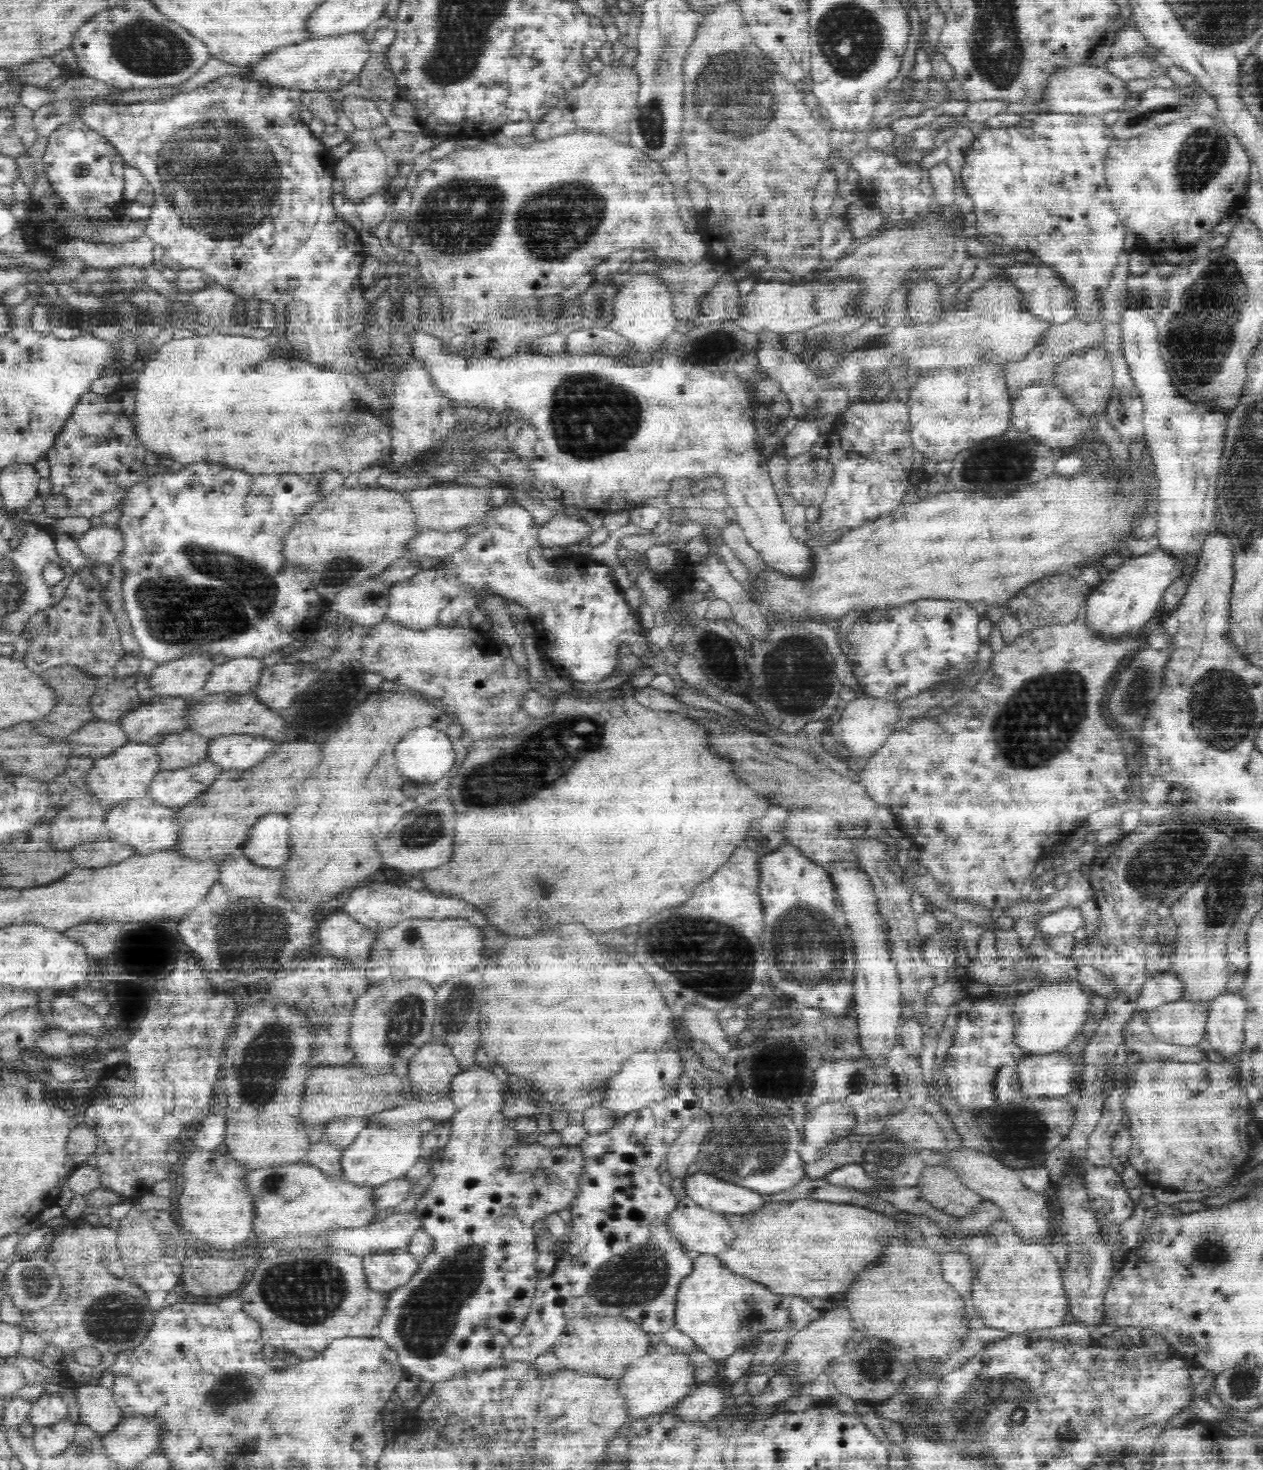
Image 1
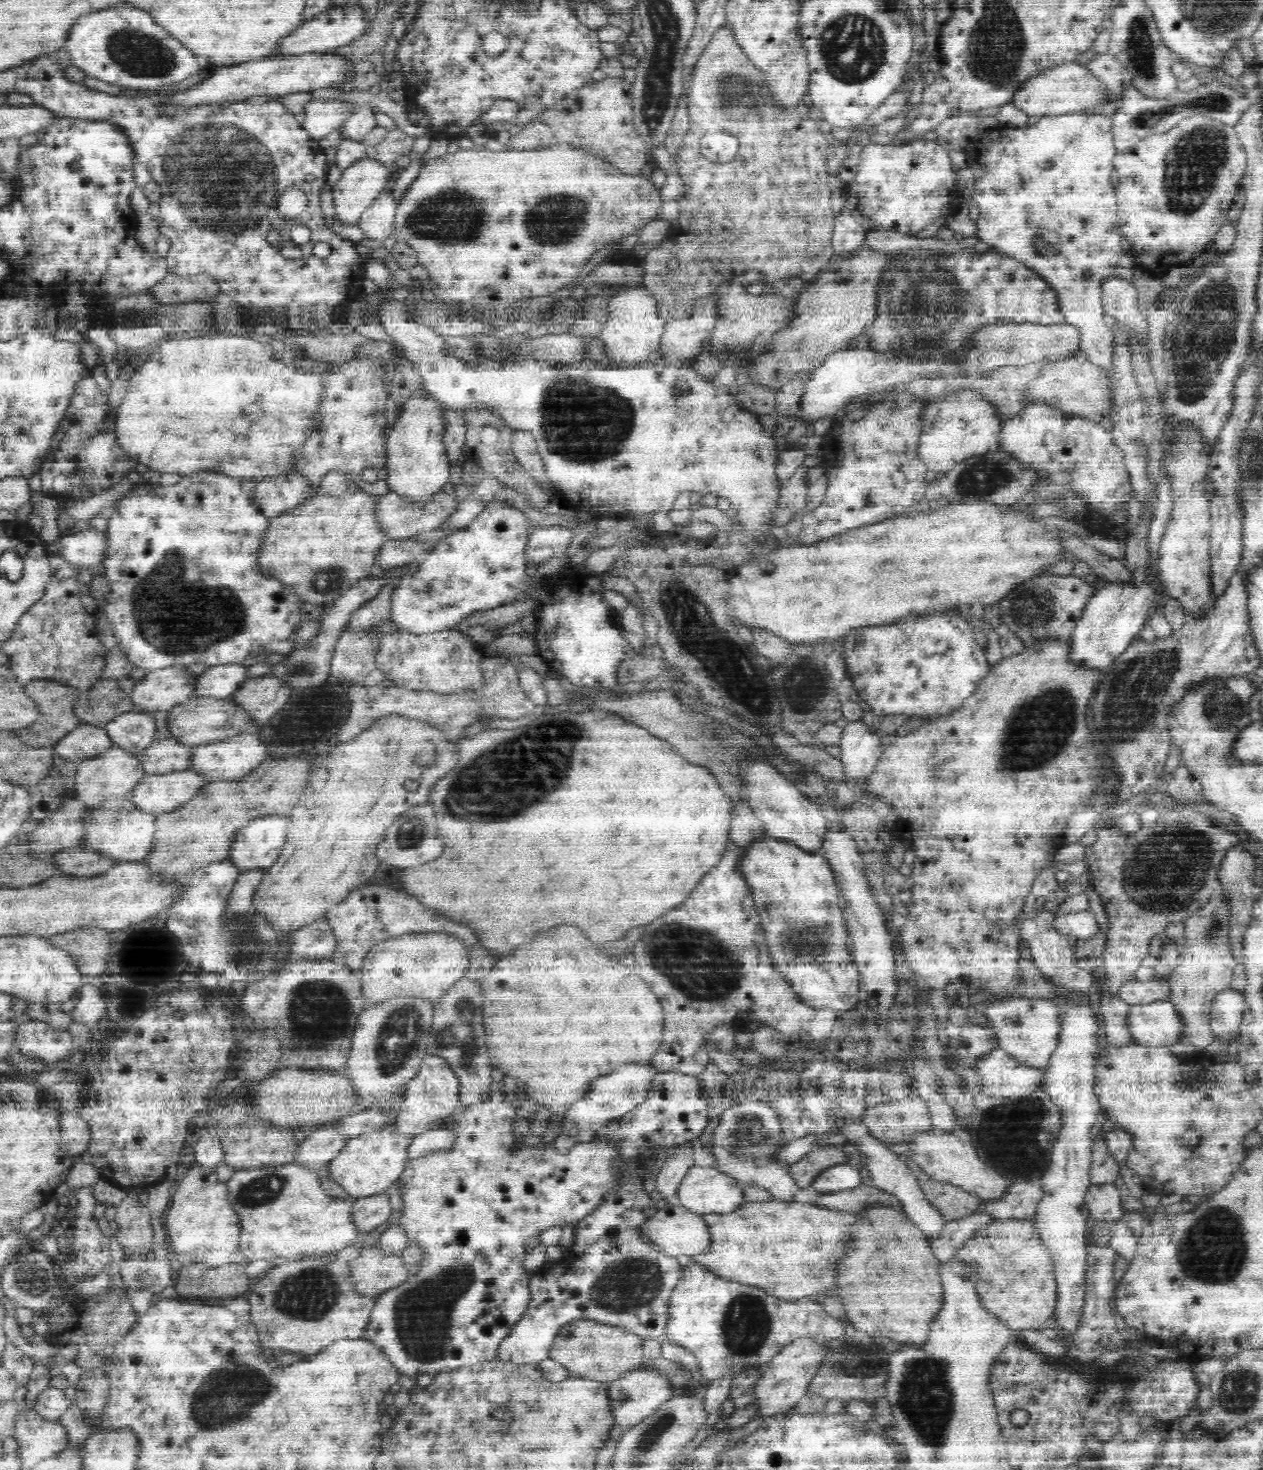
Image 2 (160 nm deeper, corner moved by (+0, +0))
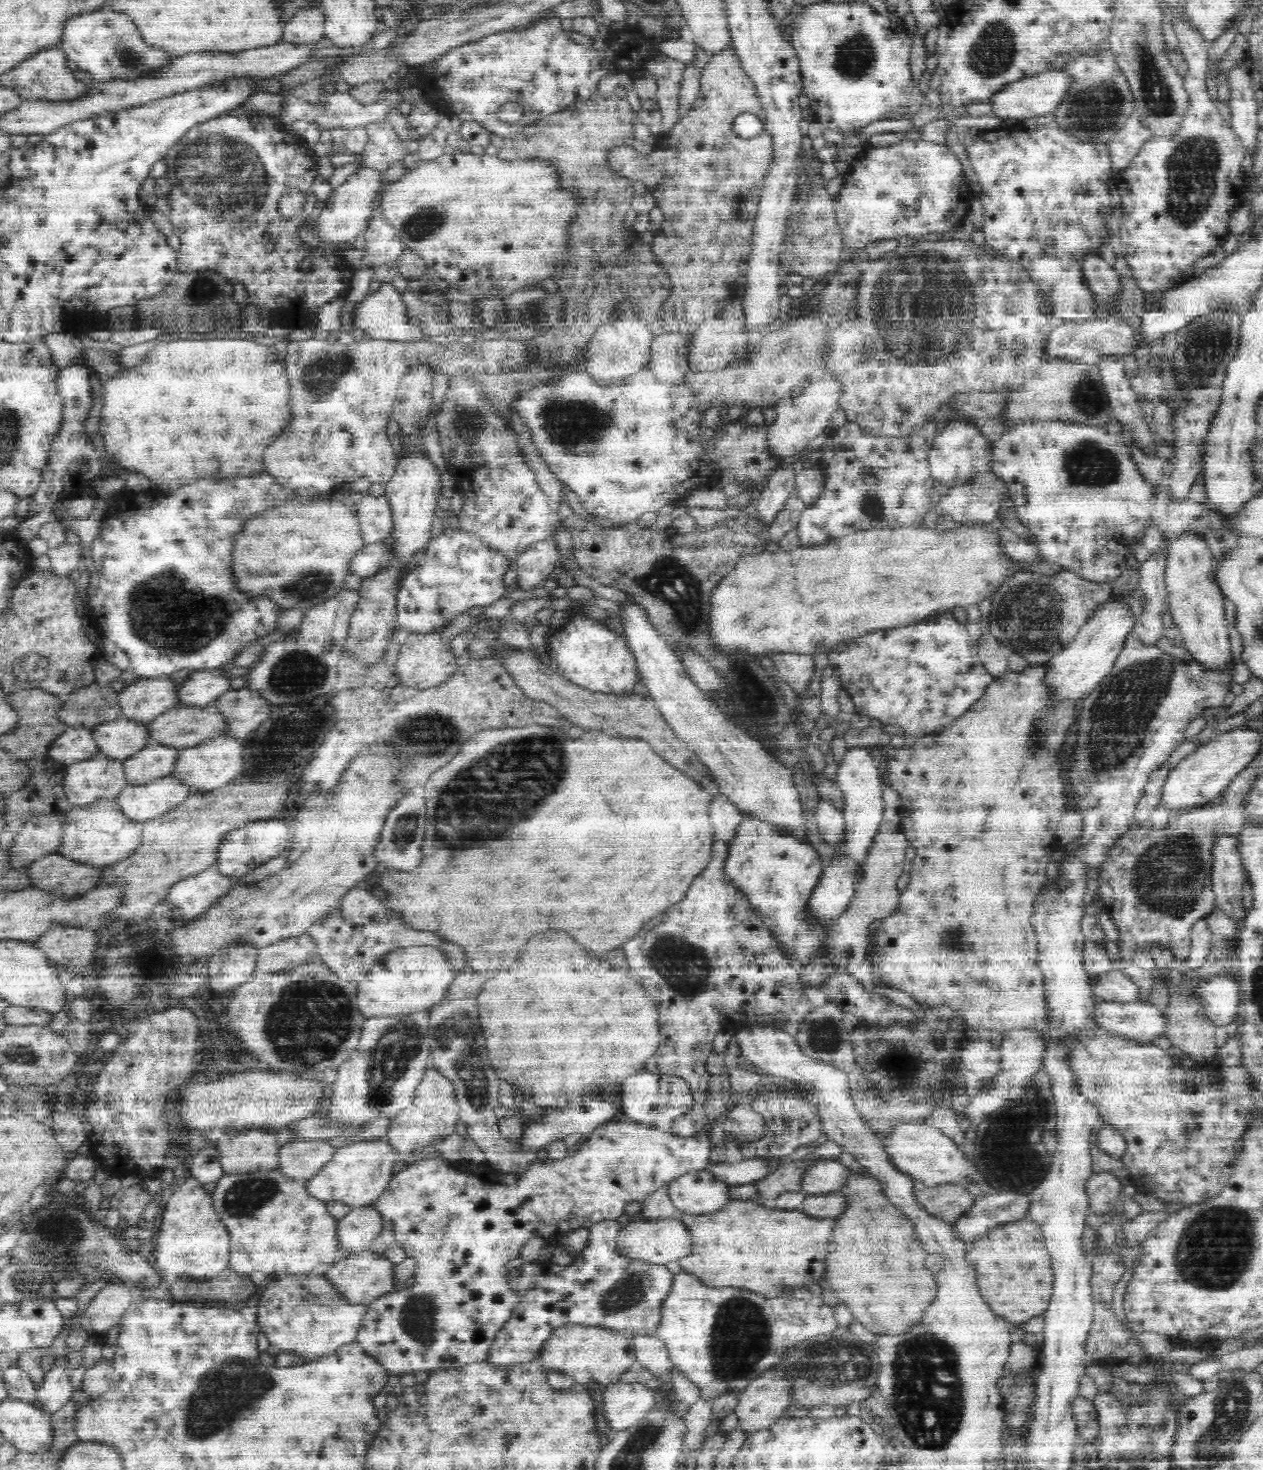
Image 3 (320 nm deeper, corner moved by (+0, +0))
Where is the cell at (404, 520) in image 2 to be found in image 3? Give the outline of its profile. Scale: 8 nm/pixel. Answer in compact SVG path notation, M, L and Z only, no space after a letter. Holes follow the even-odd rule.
M364 494L357 506L366 542L378 543L392 536L395 519L390 499L386 494L384 496Z

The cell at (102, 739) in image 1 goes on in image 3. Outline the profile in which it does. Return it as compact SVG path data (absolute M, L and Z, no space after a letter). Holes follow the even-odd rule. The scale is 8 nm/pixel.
M74 726L62 733L50 747L48 755L66 765L78 761L85 761L100 752L94 738L93 729L84 726Z

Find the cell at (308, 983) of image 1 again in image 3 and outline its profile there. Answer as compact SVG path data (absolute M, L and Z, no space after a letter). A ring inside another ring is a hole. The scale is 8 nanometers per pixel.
M257 956L256 967L251 977L244 984L238 984L236 992L232 994L234 998L230 1000L230 1008L227 1008L230 1028L238 1032L238 1036L250 1046L250 1050L262 1062L274 1064L278 1070L288 1070L302 1078L318 1078L332 1084L338 1078L340 1064L346 1062L359 1044L360 1026L365 1016L356 1004L358 984L356 981L346 982L338 978L338 975L332 972L332 968L322 962L302 962L274 972L270 968L260 968Z

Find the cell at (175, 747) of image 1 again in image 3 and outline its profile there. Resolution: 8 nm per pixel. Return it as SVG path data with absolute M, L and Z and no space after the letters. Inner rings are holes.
M158 742L124 760L129 784L146 784L156 778L174 775L181 749Z

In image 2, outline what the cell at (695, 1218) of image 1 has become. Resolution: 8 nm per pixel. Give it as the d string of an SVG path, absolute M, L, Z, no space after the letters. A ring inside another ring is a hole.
M678 1202L669 1204L665 1209L660 1209L656 1216L649 1218L648 1222L643 1226L643 1230L645 1236L652 1242L659 1244L662 1252L674 1257L686 1254L693 1258L697 1254L709 1251L713 1241L710 1225L703 1219L703 1214L692 1212Z

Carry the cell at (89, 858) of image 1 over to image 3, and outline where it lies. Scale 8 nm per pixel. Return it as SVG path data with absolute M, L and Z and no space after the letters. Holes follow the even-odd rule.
M58 852L35 860L29 870L33 874L33 886L44 890L57 890L65 896L75 896L98 885L107 871L105 866L72 860Z

